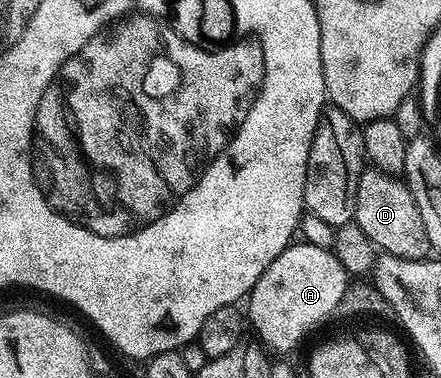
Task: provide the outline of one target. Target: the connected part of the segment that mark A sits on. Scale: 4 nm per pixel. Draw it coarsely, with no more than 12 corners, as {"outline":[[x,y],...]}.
{"outline":[[295,241],[250,290],[267,351],[333,315],[348,273],[333,249]]}

